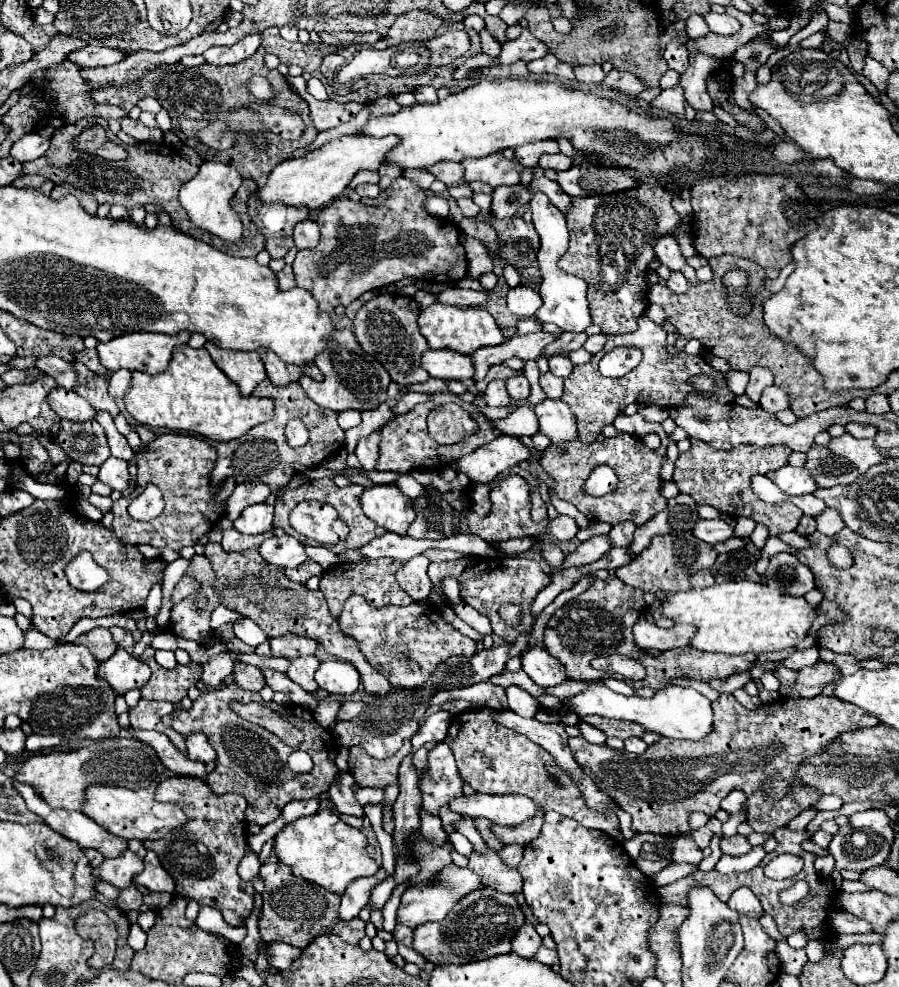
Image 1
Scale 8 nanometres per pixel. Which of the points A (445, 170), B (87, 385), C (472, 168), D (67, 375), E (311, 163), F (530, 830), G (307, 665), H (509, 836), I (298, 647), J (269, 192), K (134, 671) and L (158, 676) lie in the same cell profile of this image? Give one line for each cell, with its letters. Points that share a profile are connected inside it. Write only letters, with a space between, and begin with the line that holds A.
A
B
C
D
E J
F H
G
I
K
L

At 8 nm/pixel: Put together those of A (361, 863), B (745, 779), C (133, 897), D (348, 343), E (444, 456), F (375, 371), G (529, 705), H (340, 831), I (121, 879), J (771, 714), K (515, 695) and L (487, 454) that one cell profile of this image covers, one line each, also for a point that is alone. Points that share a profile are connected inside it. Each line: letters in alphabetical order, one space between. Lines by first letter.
A H
B J
C
D F
E
G K
I
L

